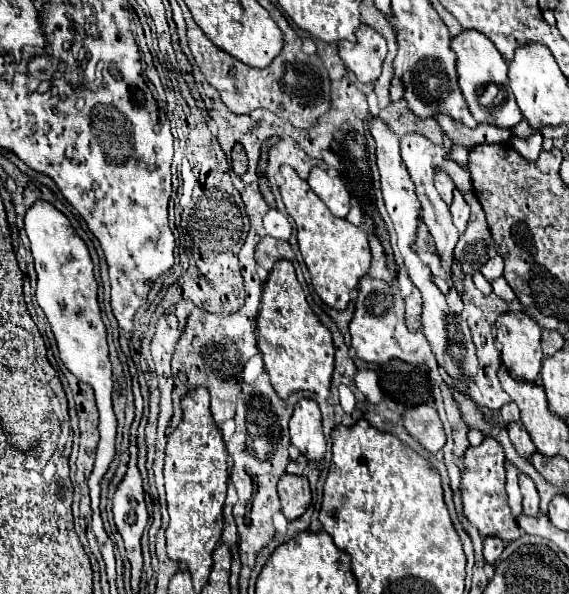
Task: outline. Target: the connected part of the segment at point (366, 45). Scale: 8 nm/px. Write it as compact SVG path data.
M360 25L356 43L338 43L344 65L356 75L360 83L376 83L386 59L386 39L370 25Z

